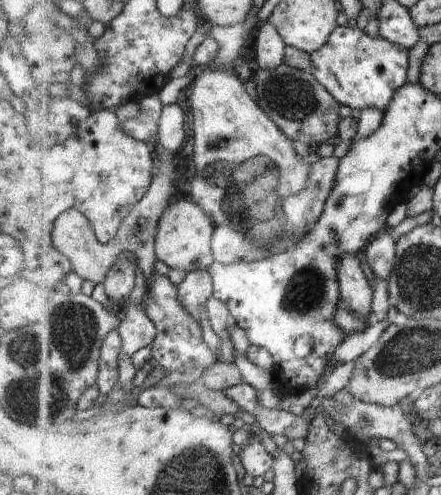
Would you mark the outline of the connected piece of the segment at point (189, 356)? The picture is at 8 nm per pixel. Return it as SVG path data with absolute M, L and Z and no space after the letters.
M157 273L152 279L152 291L147 291L144 308L155 321L158 334L151 346L153 357L167 370L165 382L169 382L173 371L179 371L187 363L198 363L205 370L221 363L220 349L213 351L203 339L203 327L199 320L182 304L180 289L167 275Z

